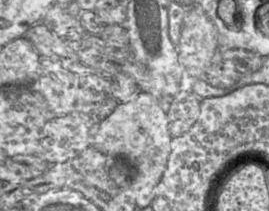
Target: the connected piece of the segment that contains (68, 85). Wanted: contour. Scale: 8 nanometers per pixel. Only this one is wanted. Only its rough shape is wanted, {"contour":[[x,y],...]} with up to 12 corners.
{"contour":[[40,56],[33,88],[53,116],[74,112],[79,76]]}

